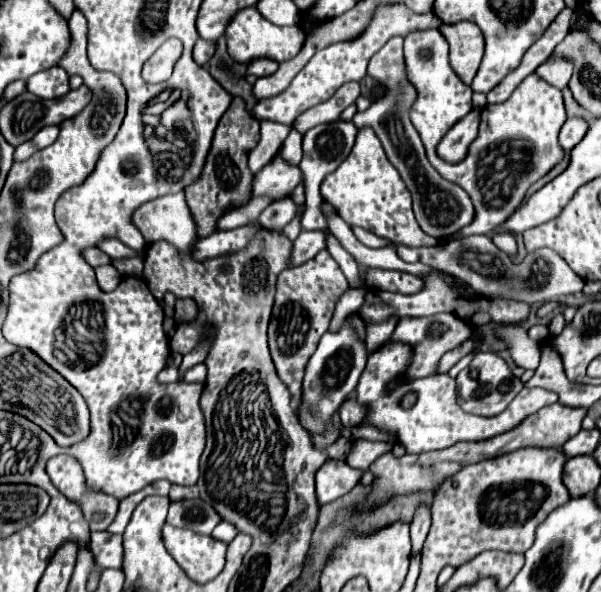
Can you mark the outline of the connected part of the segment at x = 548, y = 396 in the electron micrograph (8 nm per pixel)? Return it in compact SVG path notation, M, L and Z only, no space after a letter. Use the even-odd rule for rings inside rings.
M390 342L378 348L376 352L368 354L368 364L358 380L356 386L356 400L366 406L364 420L360 426L374 426L380 432L392 436L398 444L406 448L408 454L418 454L418 452L430 452L436 448L446 448L448 444L460 442L460 440L486 440L488 436L498 436L500 432L506 432L508 428L514 428L524 420L524 416L554 404L558 396L550 390L544 388L524 388L512 402L510 408L504 414L484 418L484 416L474 416L466 414L460 410L456 402L456 384L454 378L450 376L428 376L428 378L406 378L406 372L410 368L414 350L406 342ZM416 390L418 392L418 402L410 410L402 410L398 406L398 400L404 392Z

